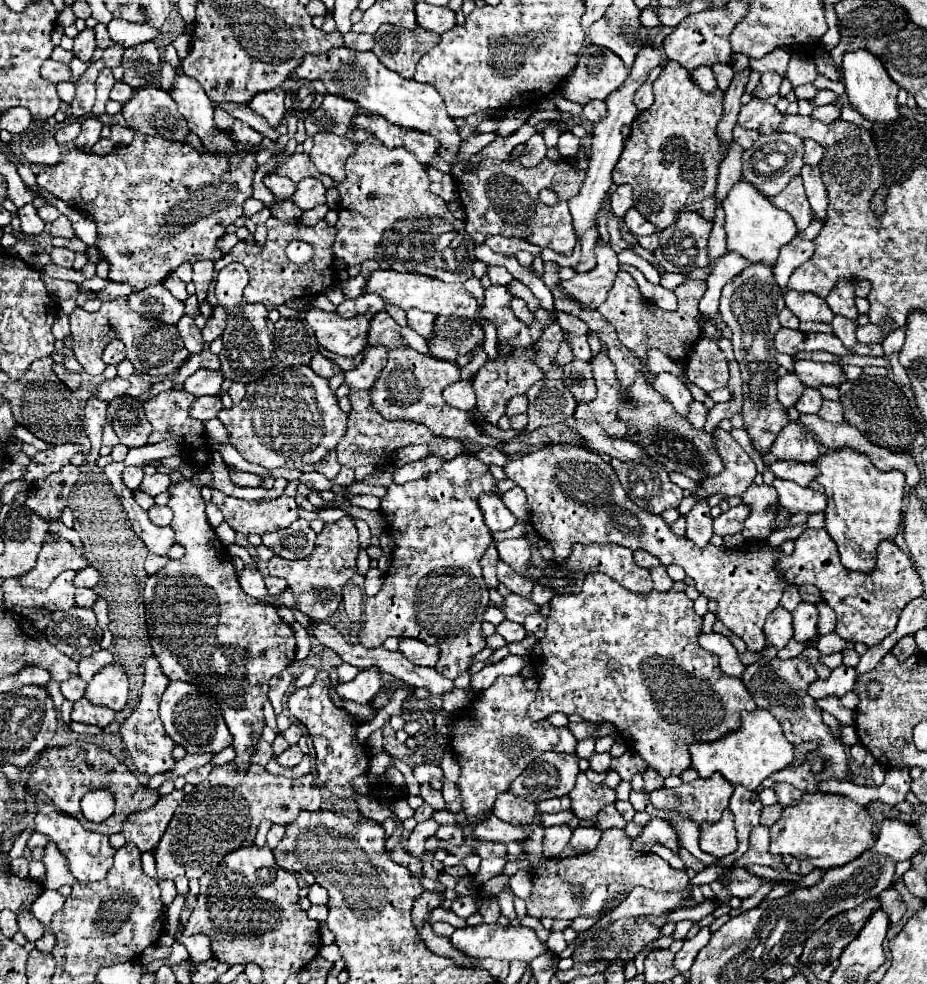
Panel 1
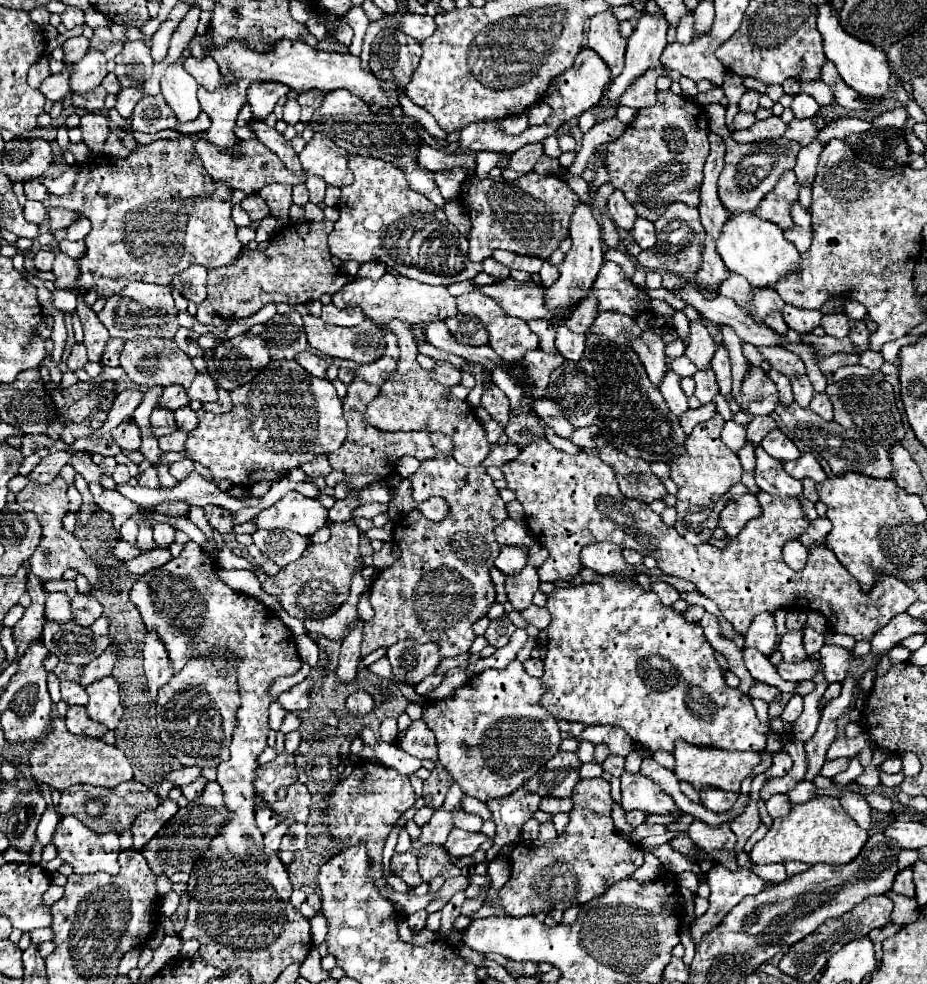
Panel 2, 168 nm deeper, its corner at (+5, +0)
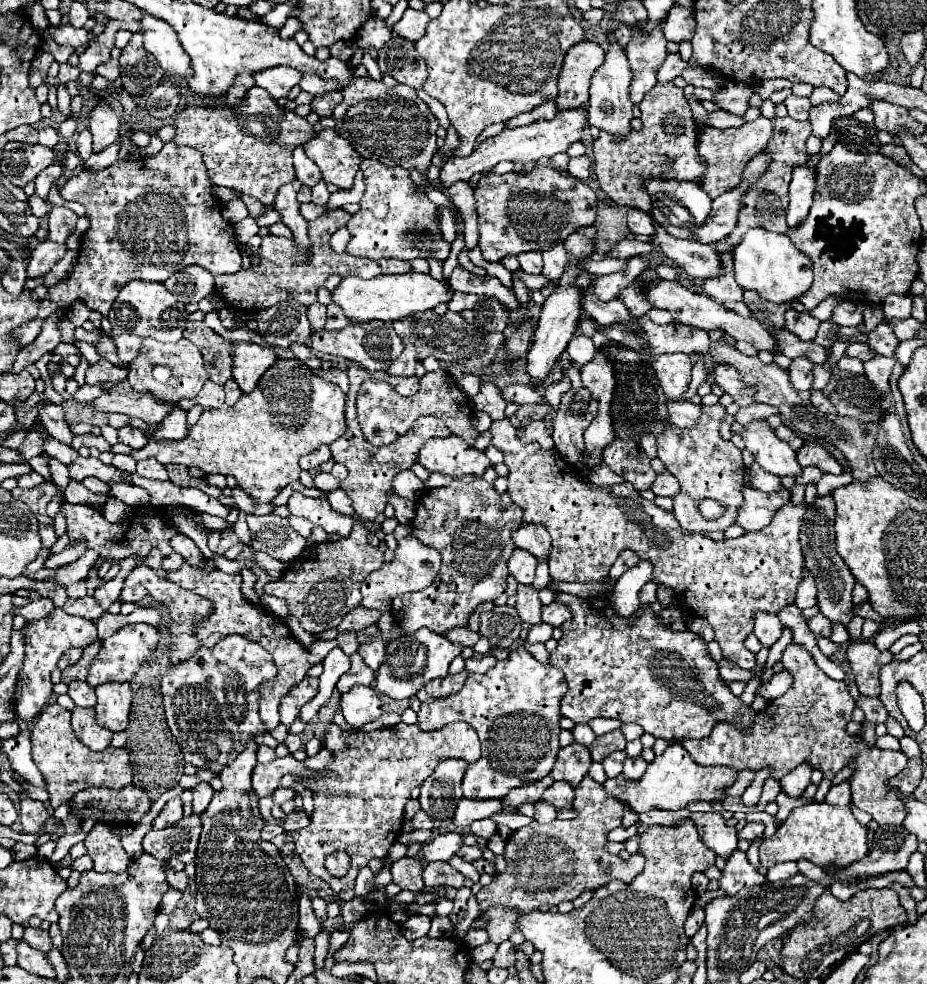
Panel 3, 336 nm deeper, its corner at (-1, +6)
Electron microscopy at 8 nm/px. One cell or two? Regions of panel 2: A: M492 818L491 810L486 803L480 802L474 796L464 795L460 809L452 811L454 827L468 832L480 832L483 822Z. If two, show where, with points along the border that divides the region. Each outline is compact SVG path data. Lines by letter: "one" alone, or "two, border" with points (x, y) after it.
A: two, border (460, 809), (479, 815), (484, 820)

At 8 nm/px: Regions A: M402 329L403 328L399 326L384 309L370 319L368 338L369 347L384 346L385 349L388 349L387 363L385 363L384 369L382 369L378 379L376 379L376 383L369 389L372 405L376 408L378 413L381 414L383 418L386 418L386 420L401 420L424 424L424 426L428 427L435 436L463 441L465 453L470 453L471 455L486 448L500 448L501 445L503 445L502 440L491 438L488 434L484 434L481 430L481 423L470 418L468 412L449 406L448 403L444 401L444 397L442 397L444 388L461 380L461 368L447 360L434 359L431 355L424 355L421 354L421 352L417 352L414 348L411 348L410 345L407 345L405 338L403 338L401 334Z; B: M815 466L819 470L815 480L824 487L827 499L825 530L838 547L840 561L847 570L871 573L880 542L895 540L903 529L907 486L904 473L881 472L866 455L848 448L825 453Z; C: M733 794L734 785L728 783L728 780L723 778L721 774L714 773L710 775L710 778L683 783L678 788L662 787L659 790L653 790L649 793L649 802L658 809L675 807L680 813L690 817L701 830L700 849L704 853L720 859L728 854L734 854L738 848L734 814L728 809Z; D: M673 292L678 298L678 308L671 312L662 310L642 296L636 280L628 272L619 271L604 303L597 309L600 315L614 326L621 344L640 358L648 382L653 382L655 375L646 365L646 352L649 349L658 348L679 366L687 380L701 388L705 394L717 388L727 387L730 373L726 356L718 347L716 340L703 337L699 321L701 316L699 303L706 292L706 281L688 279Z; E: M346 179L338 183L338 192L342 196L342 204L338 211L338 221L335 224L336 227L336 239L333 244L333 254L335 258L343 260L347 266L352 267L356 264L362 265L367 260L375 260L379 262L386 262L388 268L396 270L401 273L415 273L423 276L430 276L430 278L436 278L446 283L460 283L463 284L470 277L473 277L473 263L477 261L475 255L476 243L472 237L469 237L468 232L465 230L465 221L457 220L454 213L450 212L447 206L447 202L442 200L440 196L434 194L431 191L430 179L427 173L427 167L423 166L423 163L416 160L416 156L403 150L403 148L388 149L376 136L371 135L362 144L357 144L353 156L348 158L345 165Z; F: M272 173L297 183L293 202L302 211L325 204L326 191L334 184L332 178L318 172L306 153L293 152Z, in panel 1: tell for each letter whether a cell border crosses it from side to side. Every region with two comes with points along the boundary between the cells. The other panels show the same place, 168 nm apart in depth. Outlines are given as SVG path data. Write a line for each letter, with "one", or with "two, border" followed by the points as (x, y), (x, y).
A: one
B: one
C: two, border (727, 809), (716, 821), (703, 822), (699, 825)
D: two, border (702, 337), (687, 353), (684, 372)
E: one
F: two, border (297, 183), (305, 177), (315, 177), (326, 189)

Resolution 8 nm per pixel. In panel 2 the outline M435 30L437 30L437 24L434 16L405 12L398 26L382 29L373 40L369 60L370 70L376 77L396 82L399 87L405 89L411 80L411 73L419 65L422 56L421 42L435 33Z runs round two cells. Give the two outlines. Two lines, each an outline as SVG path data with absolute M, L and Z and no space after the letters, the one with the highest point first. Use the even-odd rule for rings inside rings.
M405 12L405 14L402 15L399 26L405 34L415 38L415 40L418 40L419 43L429 38L429 36L437 30L437 24L434 16L413 12Z
M399 25L393 26L391 28L384 28L384 30L382 29L373 40L369 67L372 73L375 73L376 77L396 82L399 87L405 89L405 86L411 80L411 73L419 65L421 56L421 43L415 40L415 38L408 36L408 34L405 34Z

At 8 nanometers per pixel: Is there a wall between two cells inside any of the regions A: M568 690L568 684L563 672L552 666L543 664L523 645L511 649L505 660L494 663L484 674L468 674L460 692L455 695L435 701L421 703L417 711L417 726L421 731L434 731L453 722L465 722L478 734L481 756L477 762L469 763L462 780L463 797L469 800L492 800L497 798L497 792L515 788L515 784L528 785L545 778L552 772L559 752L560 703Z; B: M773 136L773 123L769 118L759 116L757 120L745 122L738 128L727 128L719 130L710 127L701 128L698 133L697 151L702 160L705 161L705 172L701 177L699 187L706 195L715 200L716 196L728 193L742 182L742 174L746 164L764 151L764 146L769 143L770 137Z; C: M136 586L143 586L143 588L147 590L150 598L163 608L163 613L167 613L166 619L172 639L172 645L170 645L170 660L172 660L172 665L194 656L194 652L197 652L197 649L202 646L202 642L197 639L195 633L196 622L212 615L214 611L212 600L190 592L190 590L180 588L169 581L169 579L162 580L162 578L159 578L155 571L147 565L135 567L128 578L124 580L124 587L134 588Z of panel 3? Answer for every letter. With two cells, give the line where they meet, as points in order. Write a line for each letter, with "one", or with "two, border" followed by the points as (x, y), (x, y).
A: one
B: one
C: one

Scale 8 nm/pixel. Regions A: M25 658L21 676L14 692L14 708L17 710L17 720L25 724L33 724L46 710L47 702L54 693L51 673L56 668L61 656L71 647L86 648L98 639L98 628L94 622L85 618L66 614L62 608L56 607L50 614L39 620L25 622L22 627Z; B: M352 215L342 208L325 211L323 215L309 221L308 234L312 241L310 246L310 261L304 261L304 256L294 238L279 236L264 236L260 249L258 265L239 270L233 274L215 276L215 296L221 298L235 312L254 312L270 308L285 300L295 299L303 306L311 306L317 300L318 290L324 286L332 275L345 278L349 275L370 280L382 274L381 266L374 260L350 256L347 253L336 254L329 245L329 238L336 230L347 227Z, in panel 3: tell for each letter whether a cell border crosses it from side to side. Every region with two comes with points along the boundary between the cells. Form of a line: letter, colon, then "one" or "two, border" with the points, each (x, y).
A: one
B: one

